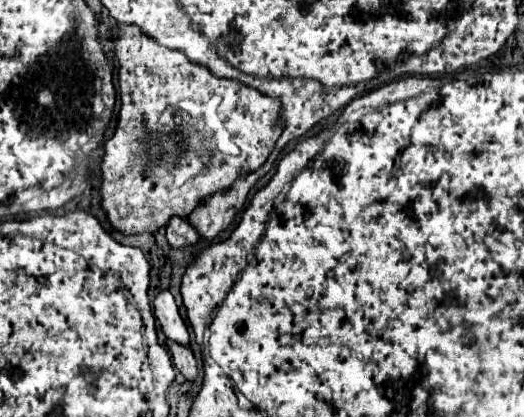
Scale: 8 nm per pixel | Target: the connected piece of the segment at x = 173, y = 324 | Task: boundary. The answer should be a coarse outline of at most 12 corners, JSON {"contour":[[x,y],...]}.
{"contour":[[169,291],[155,297],[163,333],[189,347],[189,333]]}

